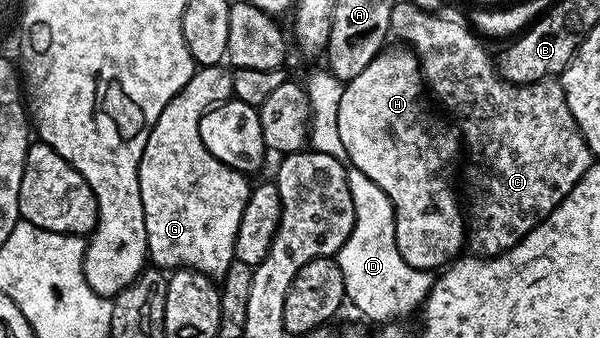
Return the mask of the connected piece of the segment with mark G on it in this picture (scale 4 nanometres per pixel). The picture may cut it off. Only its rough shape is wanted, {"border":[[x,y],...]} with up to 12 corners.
{"border":[[199,67],[141,153],[154,266],[222,280],[251,195],[202,144],[232,98]]}

